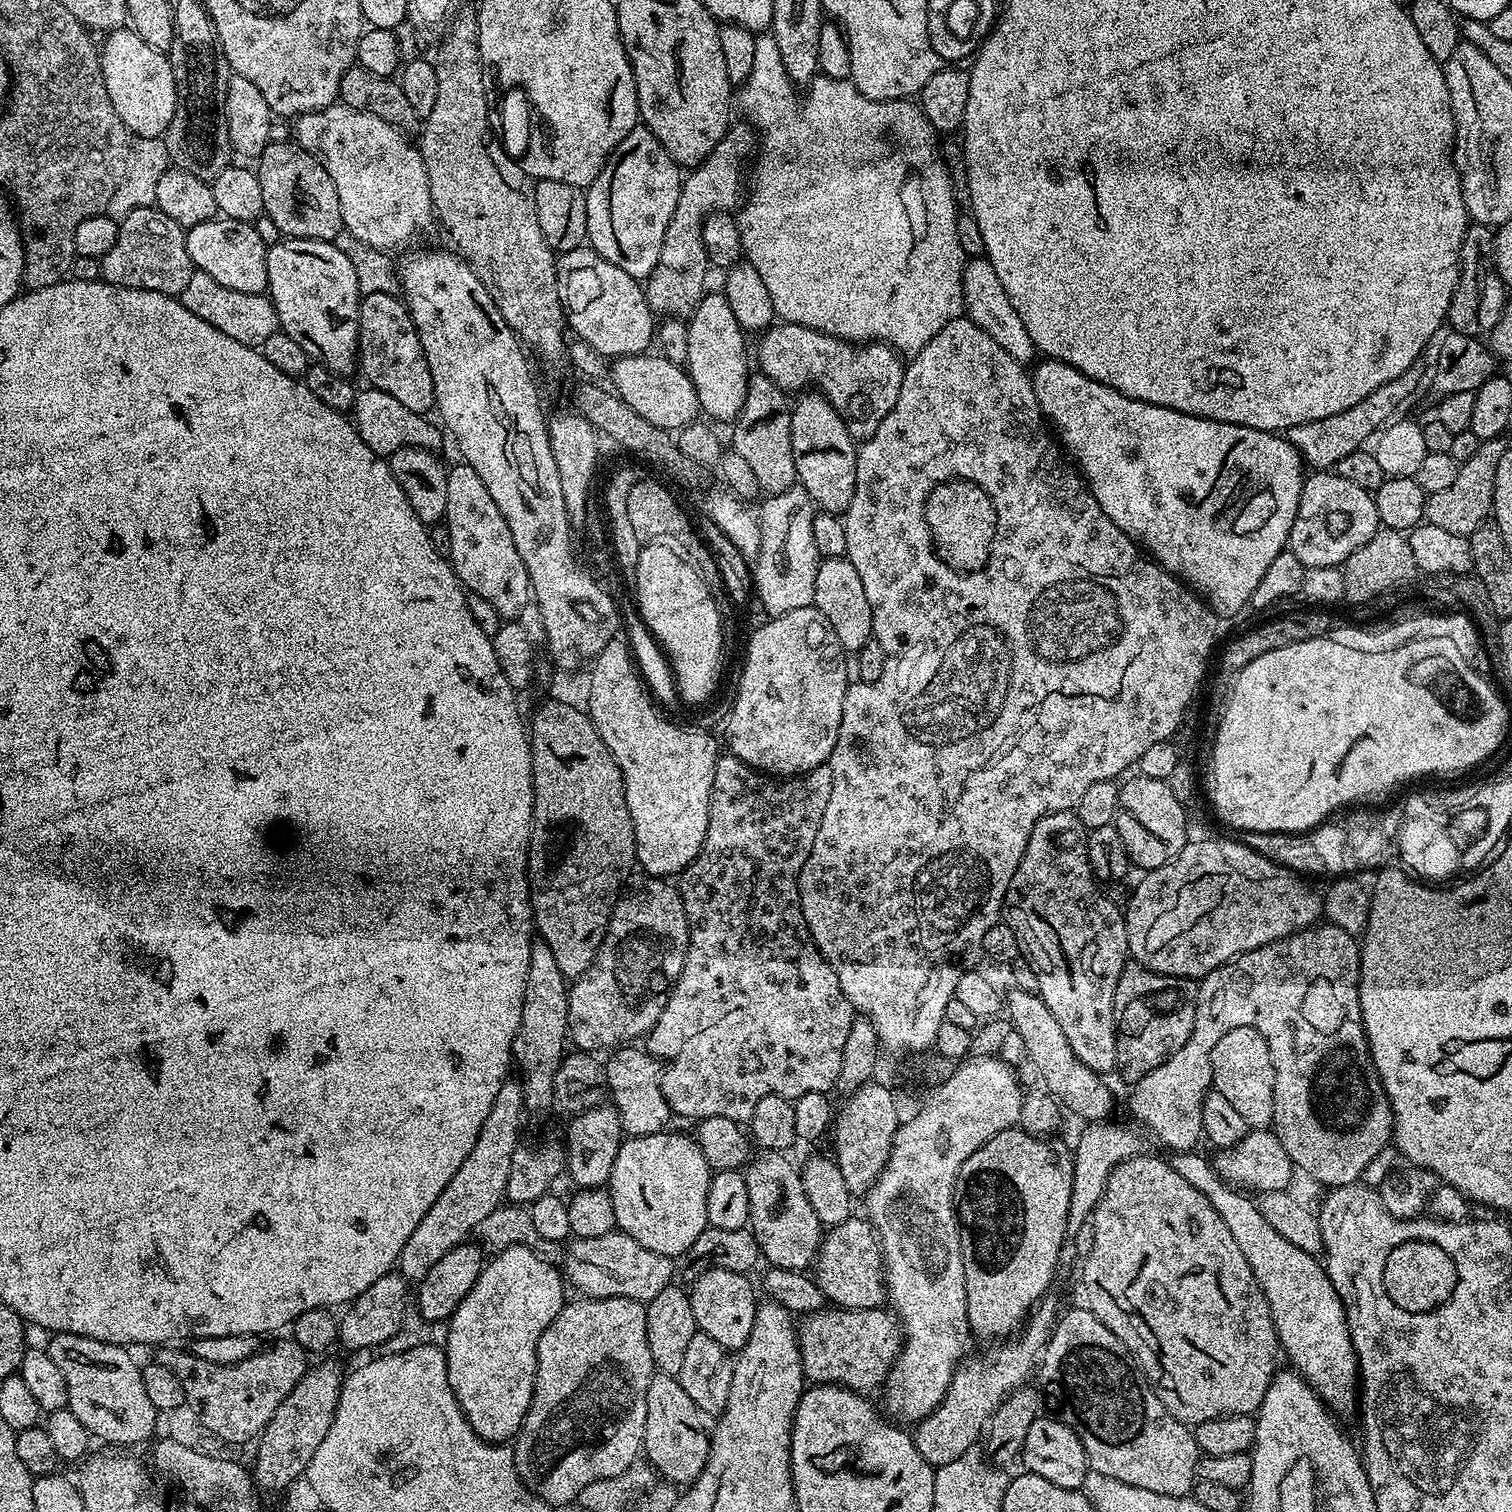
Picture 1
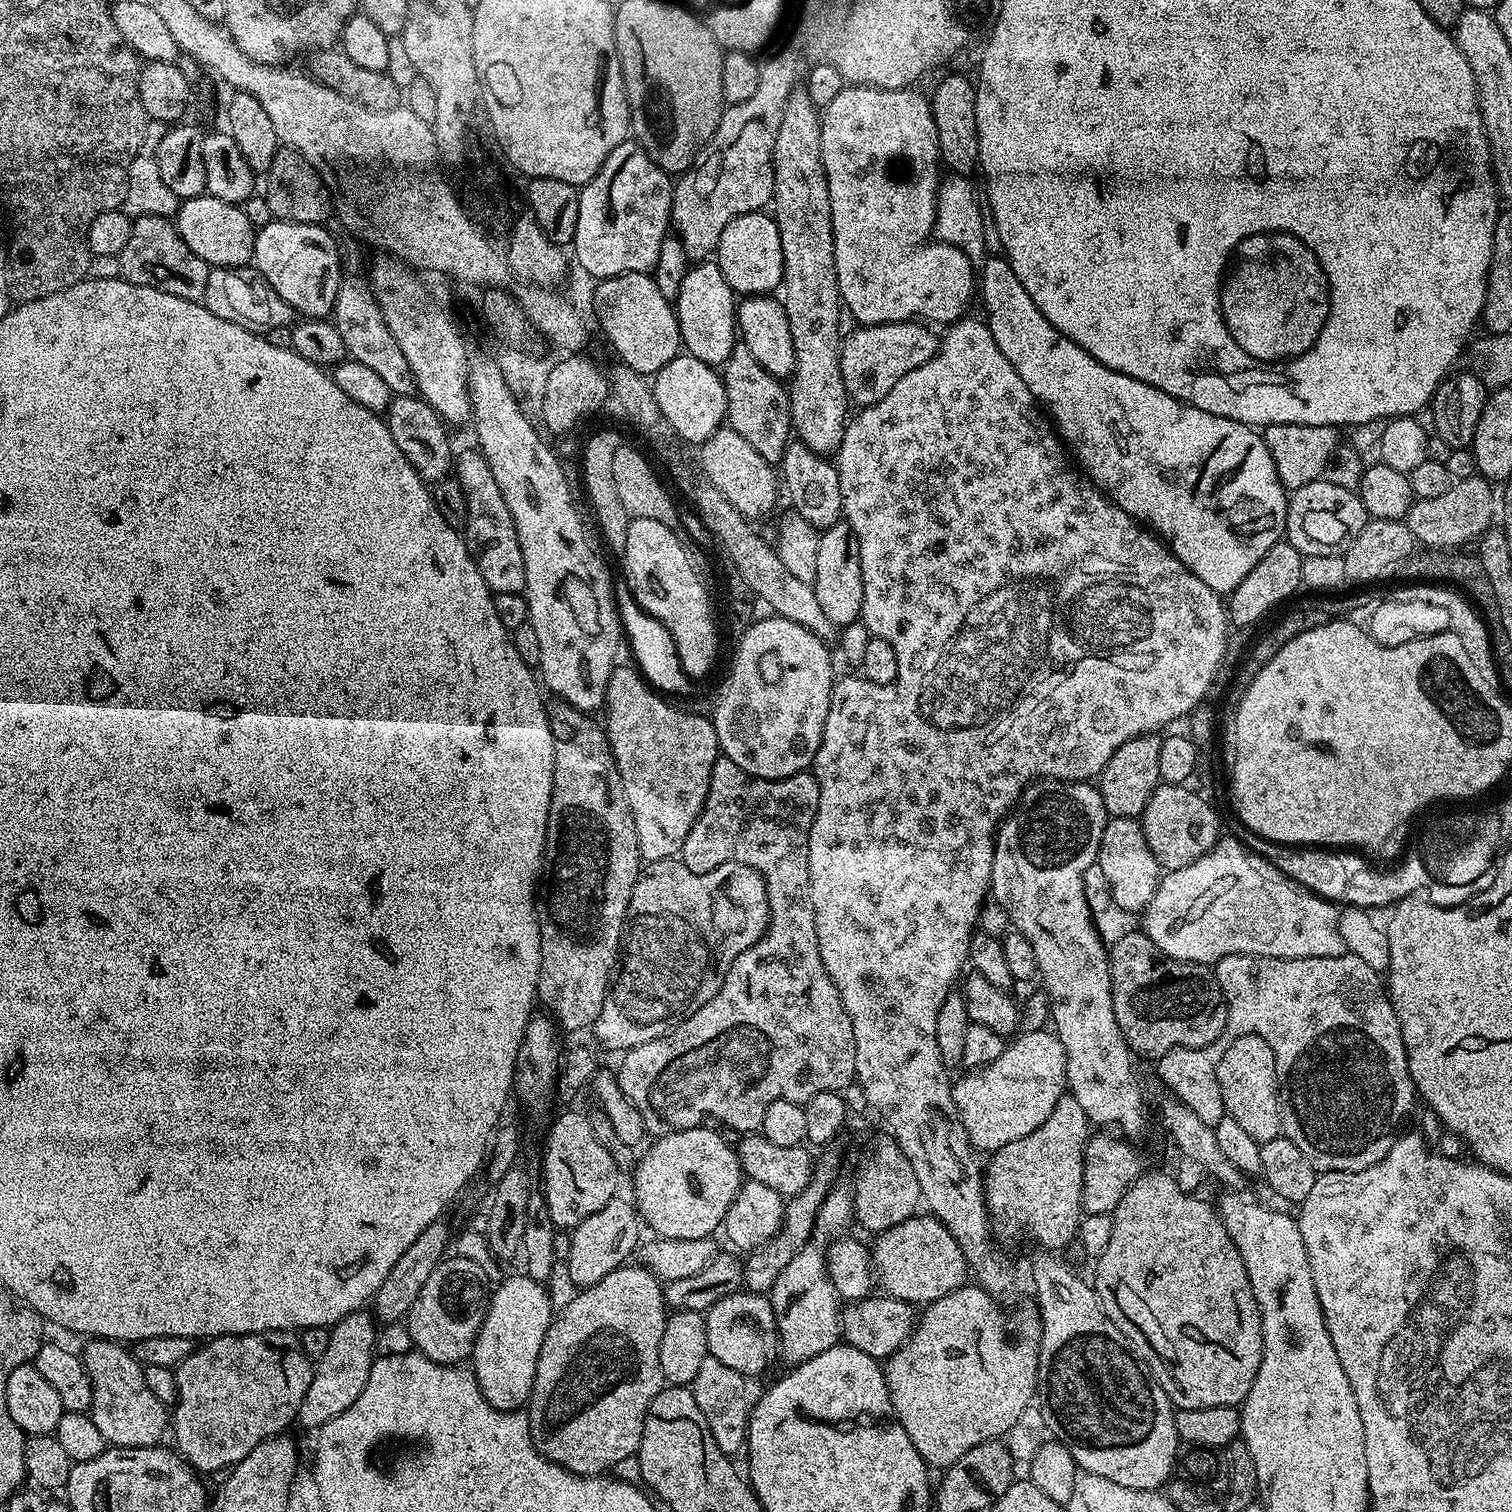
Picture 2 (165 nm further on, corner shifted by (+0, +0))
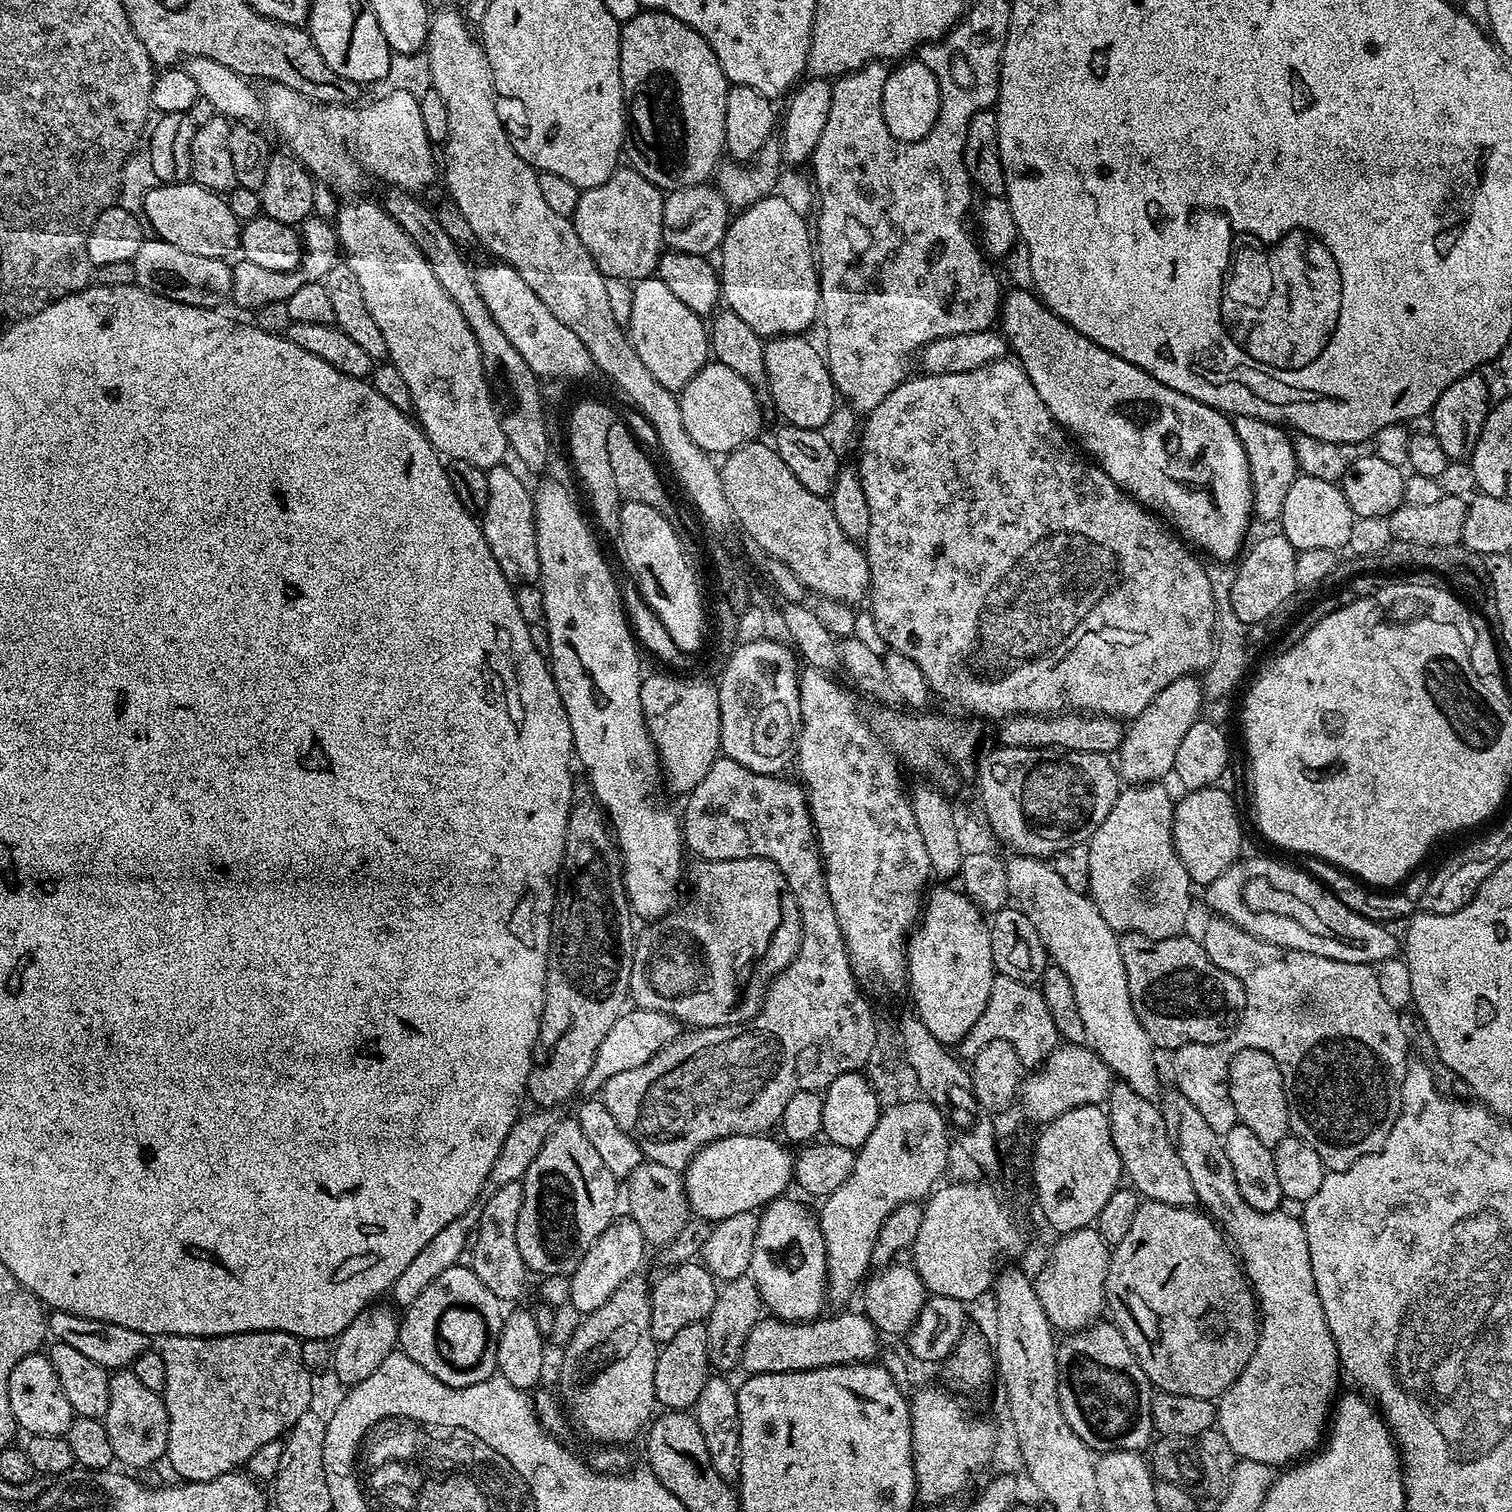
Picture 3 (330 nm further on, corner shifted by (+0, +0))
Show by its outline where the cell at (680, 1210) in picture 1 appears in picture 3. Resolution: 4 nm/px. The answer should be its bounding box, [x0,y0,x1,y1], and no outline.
[682,1134,794,1222]

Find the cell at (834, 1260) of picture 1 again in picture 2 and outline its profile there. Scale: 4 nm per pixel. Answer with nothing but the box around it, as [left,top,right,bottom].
[870,1214,970,1306]

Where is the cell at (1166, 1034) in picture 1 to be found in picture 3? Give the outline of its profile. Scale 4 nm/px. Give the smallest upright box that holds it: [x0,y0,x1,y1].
[1120,932,1244,1050]

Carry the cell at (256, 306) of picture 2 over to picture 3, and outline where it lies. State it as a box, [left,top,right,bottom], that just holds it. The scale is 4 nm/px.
[231,214,341,310]

